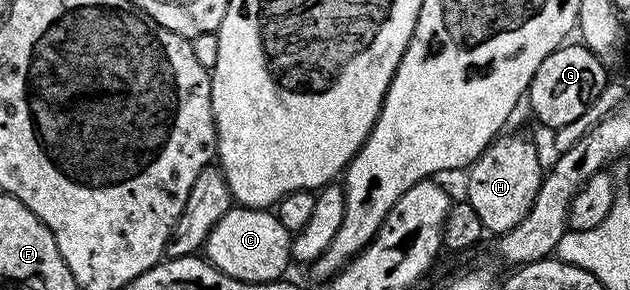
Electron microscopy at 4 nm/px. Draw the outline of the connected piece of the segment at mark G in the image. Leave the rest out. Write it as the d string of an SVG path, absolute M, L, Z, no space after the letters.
M569 42L562 45L542 65L538 65L538 73L534 73L532 83L526 92L526 103L532 106L536 119L544 127L559 129L570 125L570 121L578 121L586 109L602 93L602 89L608 86L610 76L606 68L605 60L595 55L590 48L579 42Z

